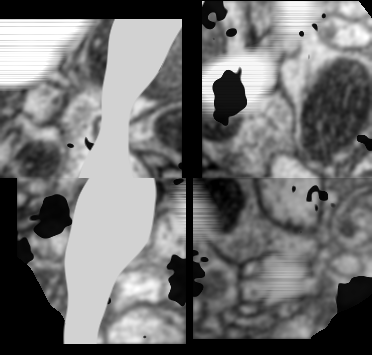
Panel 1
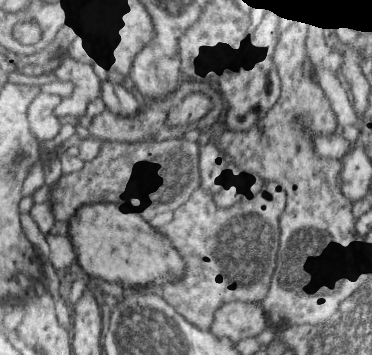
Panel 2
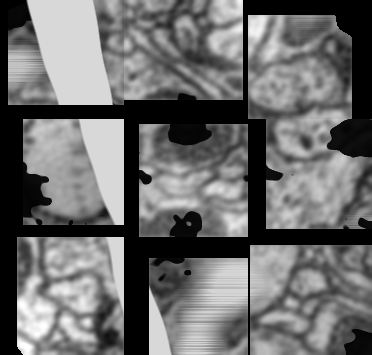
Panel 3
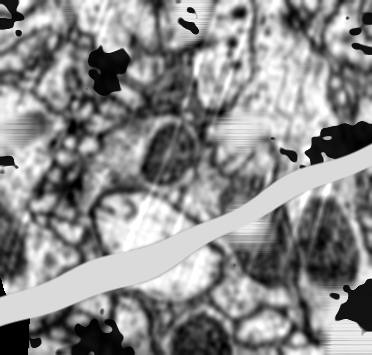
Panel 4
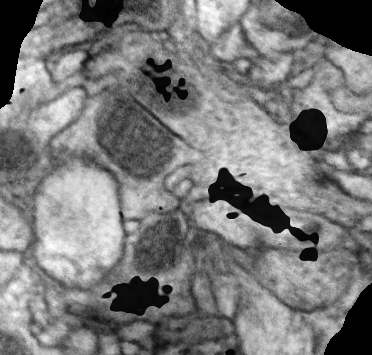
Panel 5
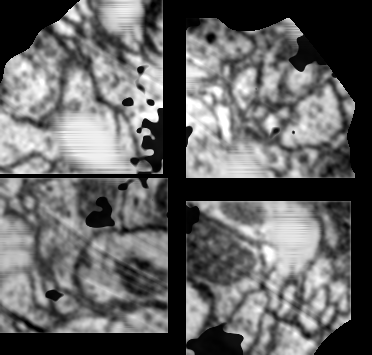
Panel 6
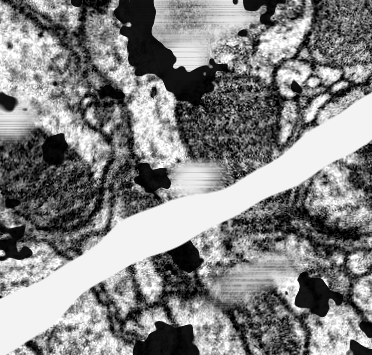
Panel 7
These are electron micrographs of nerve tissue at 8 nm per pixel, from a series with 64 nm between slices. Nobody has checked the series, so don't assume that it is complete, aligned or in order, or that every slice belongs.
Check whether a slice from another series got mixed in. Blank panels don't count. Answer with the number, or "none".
7

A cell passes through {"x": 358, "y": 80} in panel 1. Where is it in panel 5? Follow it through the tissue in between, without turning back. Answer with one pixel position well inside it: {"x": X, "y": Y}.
{"x": 12, "y": 154}

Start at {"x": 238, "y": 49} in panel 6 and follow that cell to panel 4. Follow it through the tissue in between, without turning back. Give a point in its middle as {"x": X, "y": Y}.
{"x": 344, "y": 35}

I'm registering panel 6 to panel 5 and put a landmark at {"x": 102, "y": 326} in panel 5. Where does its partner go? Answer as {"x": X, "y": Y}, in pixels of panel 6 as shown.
{"x": 32, "y": 261}

